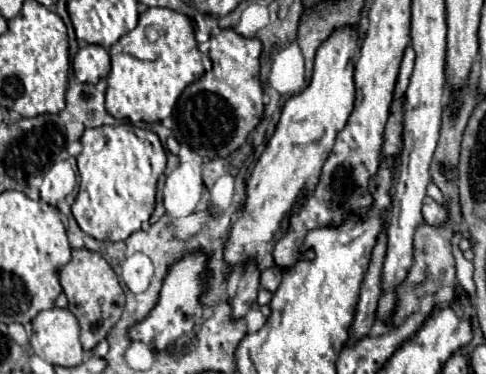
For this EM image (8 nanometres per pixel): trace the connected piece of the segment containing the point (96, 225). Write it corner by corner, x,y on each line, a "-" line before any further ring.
131,123
123,125
101,125
85,129
83,151
77,155
79,167
79,193
71,205
77,225
91,237
99,241
125,241
131,233
139,231
145,221
149,221
155,209
157,179
163,175
167,163
165,149
153,131
139,129

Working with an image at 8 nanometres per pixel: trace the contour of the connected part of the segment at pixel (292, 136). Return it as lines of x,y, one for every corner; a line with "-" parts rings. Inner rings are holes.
359,25
335,29
317,49
315,71
309,85
287,99
281,109
281,119
273,137
267,141
263,155
247,181
247,199
241,217
229,231
225,261
237,265
245,259
255,259
259,269
271,267
271,251
277,239
283,237
285,221
299,205
299,199
319,181
319,169
329,157
337,133
345,127
355,103
355,55
361,47

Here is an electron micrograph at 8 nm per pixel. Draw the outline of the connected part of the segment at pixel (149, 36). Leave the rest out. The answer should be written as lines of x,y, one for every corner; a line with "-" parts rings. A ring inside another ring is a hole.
149,7
143,11
137,27
123,35
109,49
109,55
111,69
105,107
113,117
129,119
131,123
157,123
167,119
183,89
203,75
201,51
197,49
189,17
165,7

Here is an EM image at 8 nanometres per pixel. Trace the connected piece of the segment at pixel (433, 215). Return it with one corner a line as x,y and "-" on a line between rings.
425,197
425,201
423,201
423,217
431,225
441,225
447,219
447,207
441,207
431,197

